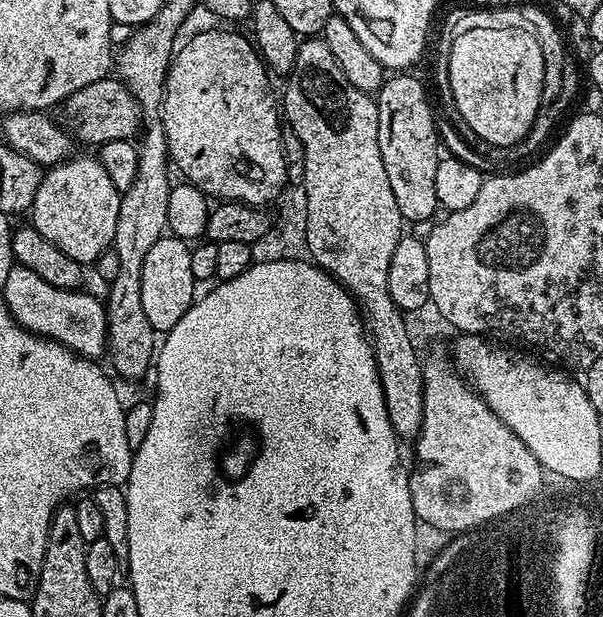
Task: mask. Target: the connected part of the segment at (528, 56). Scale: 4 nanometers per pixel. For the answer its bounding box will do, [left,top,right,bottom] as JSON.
[448,27,543,147]

